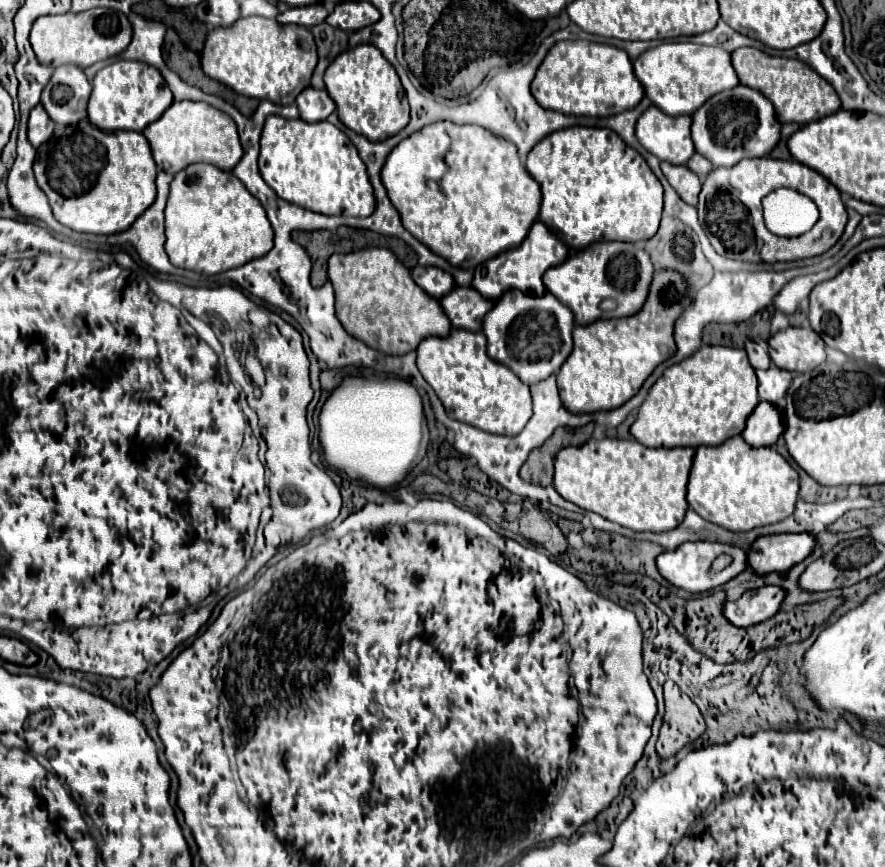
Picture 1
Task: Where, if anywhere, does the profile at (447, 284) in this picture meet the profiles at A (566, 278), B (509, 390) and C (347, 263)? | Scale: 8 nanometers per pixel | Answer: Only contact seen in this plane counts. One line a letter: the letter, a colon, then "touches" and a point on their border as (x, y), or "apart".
A: apart
B: apart
C: touches (421, 287)

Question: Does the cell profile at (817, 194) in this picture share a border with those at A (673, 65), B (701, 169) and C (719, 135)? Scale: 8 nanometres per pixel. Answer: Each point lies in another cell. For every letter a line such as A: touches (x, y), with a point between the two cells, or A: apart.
A: apart
B: touches (708, 174)
C: touches (740, 160)

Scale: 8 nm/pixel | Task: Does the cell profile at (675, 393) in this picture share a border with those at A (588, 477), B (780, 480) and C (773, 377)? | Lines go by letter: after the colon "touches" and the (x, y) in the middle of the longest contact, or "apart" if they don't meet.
A: touches (661, 447)
B: touches (719, 443)
C: touches (757, 385)

